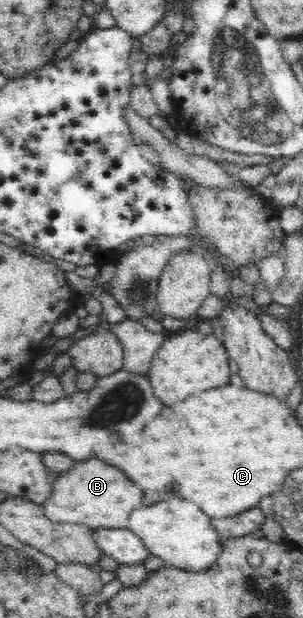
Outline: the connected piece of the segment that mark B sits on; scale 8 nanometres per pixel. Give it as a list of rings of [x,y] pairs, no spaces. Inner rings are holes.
[[[98,458],[90,462],[76,461],[68,472],[59,474],[53,482],[53,492],[43,502],[44,515],[52,522],[84,524],[90,529],[127,529],[130,512],[144,506],[144,492],[136,488],[118,468],[104,464]]]

